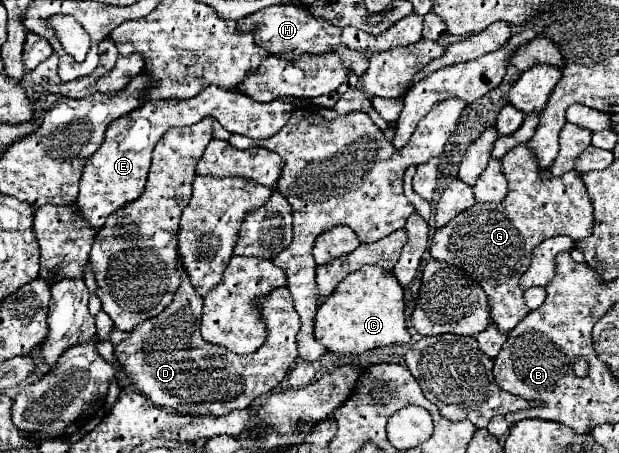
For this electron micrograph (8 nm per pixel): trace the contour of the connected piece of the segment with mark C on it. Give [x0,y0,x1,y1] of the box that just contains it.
[314,265,410,353]

